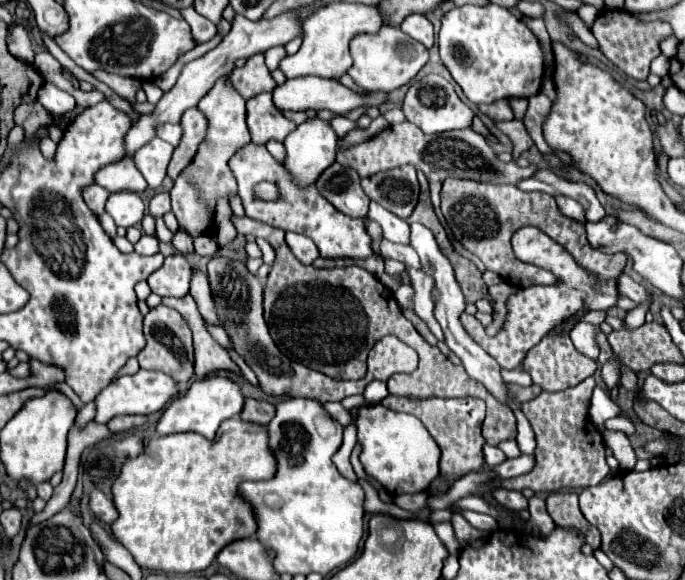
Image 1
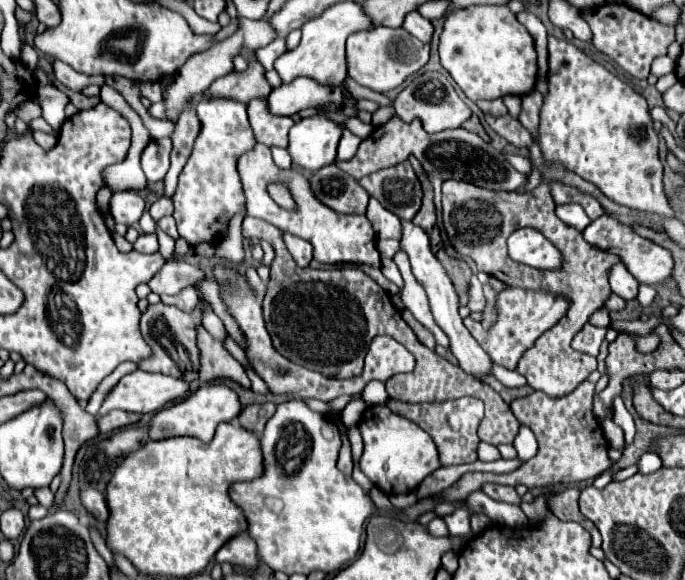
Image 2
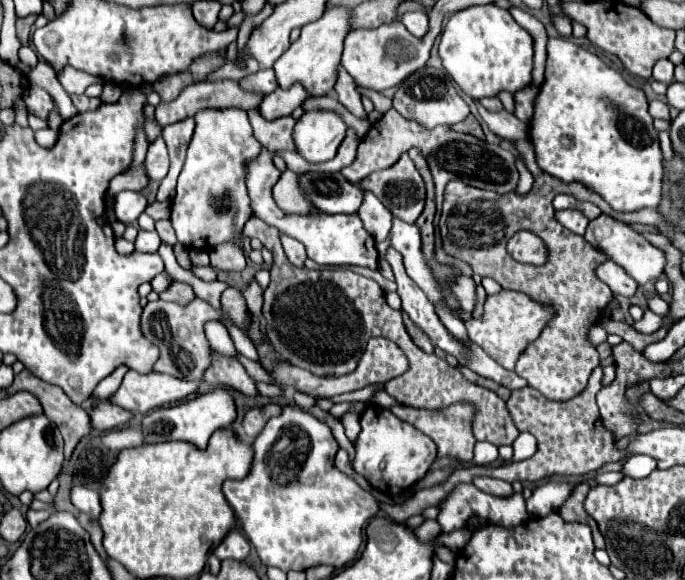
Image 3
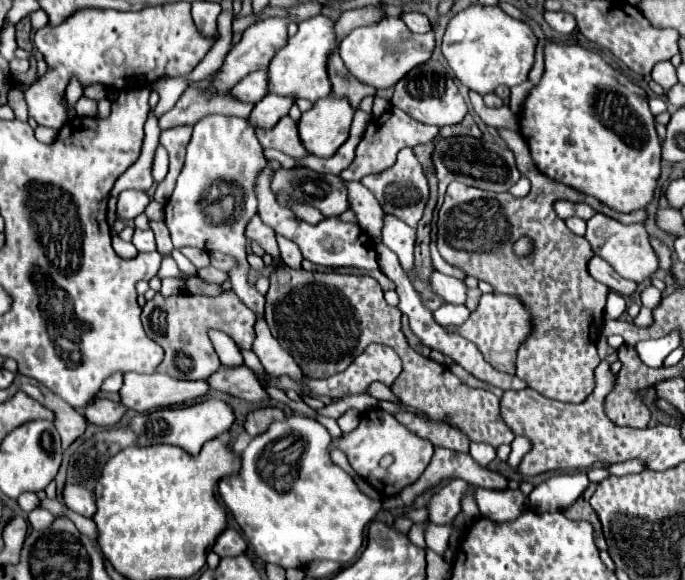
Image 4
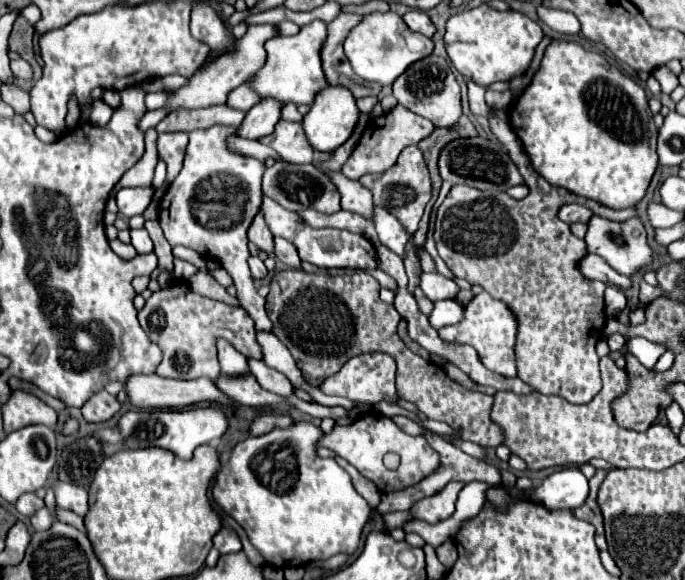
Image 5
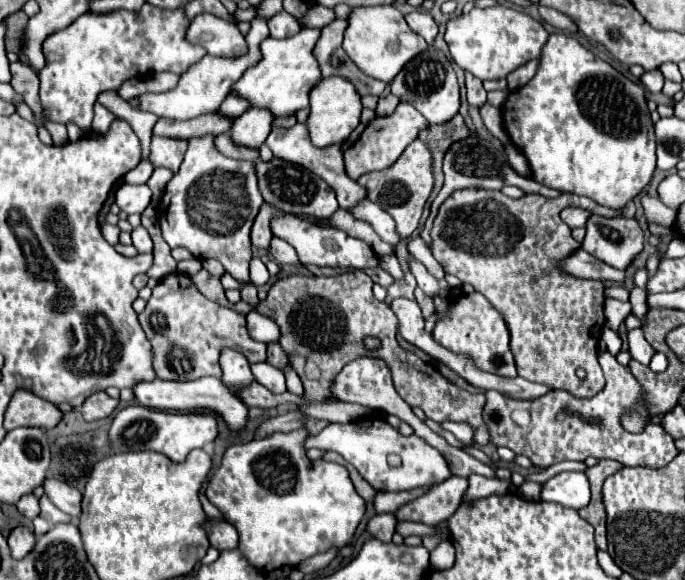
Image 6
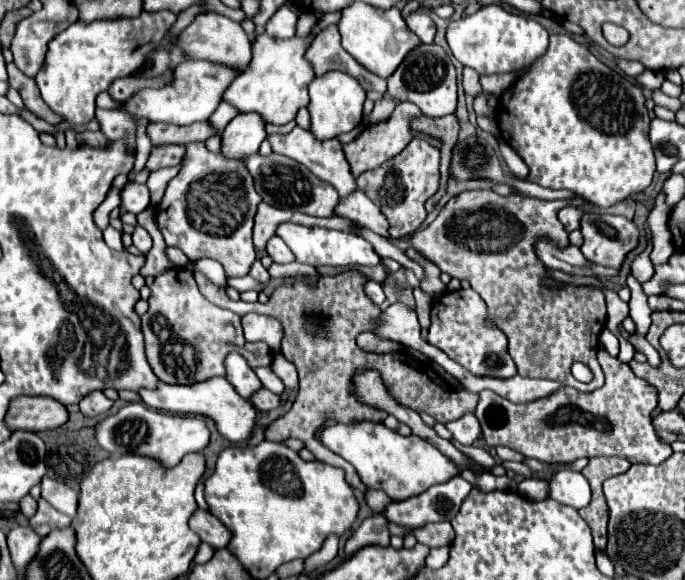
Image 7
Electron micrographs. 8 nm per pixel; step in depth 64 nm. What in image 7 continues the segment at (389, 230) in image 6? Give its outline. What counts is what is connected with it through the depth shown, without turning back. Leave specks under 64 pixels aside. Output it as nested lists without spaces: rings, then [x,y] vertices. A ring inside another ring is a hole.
[[[360,190],[352,192],[352,196],[340,198],[334,208],[334,214],[342,218],[350,218],[352,222],[358,222],[364,228],[370,228],[380,236],[388,236],[388,222],[384,220],[384,214]]]

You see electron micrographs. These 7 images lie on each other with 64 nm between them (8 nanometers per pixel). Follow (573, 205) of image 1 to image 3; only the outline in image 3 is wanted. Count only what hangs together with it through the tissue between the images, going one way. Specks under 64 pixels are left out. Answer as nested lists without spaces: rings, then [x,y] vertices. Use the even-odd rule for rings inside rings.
[[[570,210],[570,212],[556,212],[556,218],[560,224],[564,224],[568,230],[572,230],[574,234],[584,234],[586,226],[588,226],[588,218],[582,216],[578,210]]]

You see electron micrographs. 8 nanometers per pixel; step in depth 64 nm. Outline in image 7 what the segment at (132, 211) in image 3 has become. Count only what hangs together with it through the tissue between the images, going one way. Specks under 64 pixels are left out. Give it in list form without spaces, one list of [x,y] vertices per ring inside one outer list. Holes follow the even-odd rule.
[[[130,182],[124,190],[122,190],[122,208],[126,212],[142,212],[146,210],[146,206],[150,204],[150,192],[144,184],[136,184],[136,182]]]

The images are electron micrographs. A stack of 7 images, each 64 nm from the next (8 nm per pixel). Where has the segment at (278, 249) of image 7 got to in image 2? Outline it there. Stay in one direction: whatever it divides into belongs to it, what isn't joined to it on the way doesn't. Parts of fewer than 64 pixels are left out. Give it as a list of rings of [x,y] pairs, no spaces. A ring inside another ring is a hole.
[[[284,234],[284,244],[286,244],[288,252],[292,254],[292,258],[294,258],[294,262],[298,266],[308,266],[310,264],[310,260],[312,260],[312,246],[306,240],[296,238],[292,234]]]

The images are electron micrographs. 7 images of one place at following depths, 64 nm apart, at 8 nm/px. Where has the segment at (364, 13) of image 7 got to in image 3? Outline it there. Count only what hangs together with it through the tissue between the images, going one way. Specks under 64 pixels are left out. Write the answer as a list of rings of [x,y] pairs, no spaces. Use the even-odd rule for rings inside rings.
[[[432,12],[432,26],[430,32],[422,38],[412,36],[404,24],[398,20],[396,24],[382,24],[378,30],[352,30],[344,40],[344,52],[342,52],[342,66],[348,70],[348,74],[364,88],[382,92],[386,88],[398,86],[406,76],[422,68],[430,58],[430,48],[434,44],[436,34],[440,32],[442,20],[436,18],[438,14]]]

